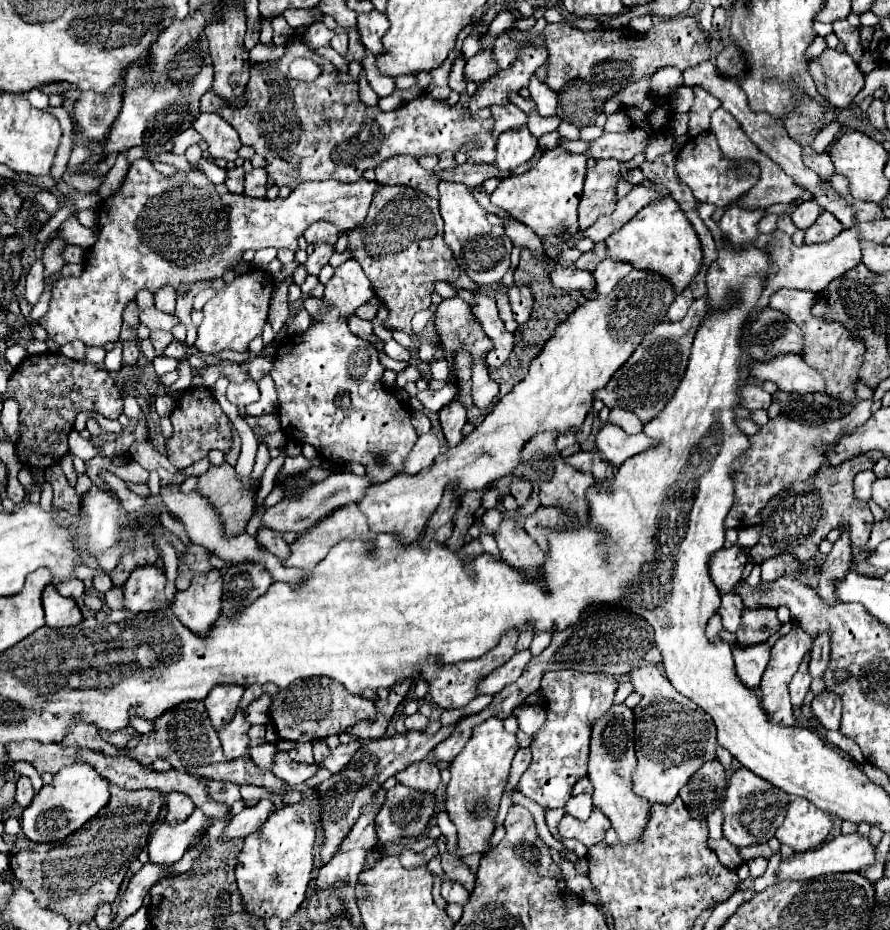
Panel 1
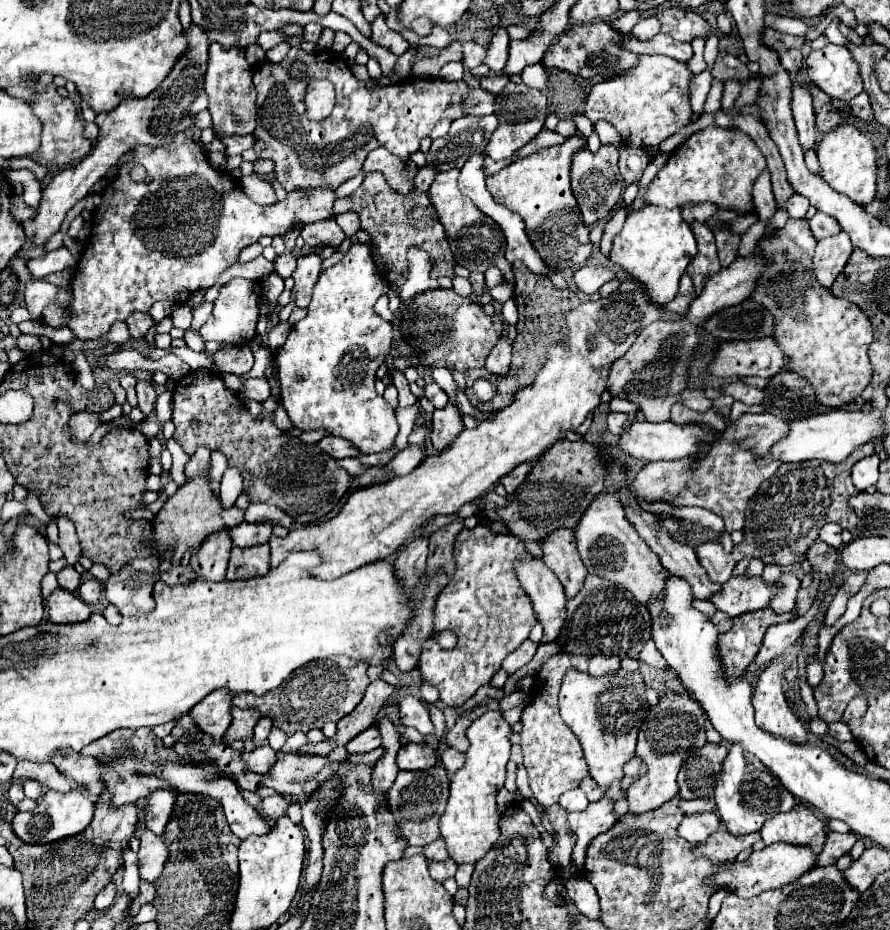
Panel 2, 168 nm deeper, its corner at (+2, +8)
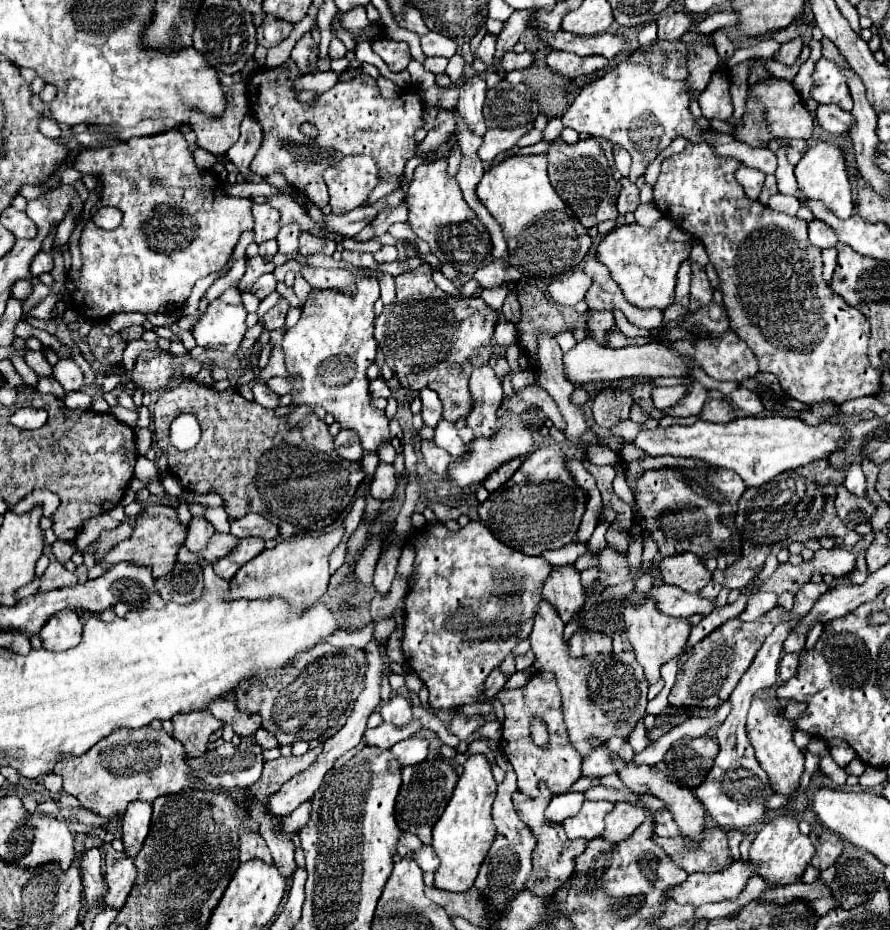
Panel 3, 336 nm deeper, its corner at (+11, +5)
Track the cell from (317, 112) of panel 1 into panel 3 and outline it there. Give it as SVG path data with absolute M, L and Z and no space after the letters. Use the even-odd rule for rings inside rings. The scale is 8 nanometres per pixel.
M291 61L285 69L289 69L289 79L285 83L279 83L279 69L259 69L247 81L251 111L263 127L259 155L251 161L253 173L283 173L289 185L307 193L309 201L317 207L325 207L329 203L329 193L321 173L345 155L371 155L379 167L381 181L391 181L403 175L403 167L417 147L413 133L423 127L423 105L419 93L411 89L401 93L397 99L383 99L377 81L367 73L359 73L349 81L337 81L337 85L319 99L299 103L295 99L297 91L291 87L293 81L301 77L299 69L295 69L295 63ZM303 121L309 121L319 129L319 137L315 141L301 135L299 125Z

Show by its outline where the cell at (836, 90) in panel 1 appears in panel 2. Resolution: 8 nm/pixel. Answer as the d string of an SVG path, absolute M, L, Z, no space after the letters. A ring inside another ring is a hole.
M828 44L822 50L814 50L810 52L810 56L806 58L806 74L810 76L810 80L820 86L828 96L832 98L840 98L844 102L850 102L856 94L862 92L862 78L858 74L858 66L852 60L850 52L846 46L834 46Z

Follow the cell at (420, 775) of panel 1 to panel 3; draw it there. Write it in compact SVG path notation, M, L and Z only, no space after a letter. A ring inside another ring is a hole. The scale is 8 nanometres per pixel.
M409 737L405 741L399 741L391 747L391 751L395 753L395 759L405 767L405 765L419 765L421 761L427 759L427 749L429 749L429 741L427 739L419 739L419 737Z

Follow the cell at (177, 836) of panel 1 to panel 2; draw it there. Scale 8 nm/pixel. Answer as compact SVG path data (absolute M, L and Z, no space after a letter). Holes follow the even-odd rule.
M144 830L140 836L140 852L138 852L138 862L140 862L140 878L152 882L156 880L164 864L168 860L168 842L166 836L156 836L154 832Z

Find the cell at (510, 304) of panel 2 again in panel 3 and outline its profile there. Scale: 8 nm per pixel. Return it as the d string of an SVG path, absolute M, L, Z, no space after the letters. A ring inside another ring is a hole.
M499 321L495 327L495 343L499 347L509 347L517 343L517 329L509 321Z

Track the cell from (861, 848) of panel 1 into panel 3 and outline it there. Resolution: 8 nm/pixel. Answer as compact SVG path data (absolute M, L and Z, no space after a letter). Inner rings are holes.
M735 861L721 873L691 873L683 883L667 891L667 899L671 897L675 899L675 903L691 907L735 899L743 891L747 879L755 873L757 869L753 863L741 861Z

